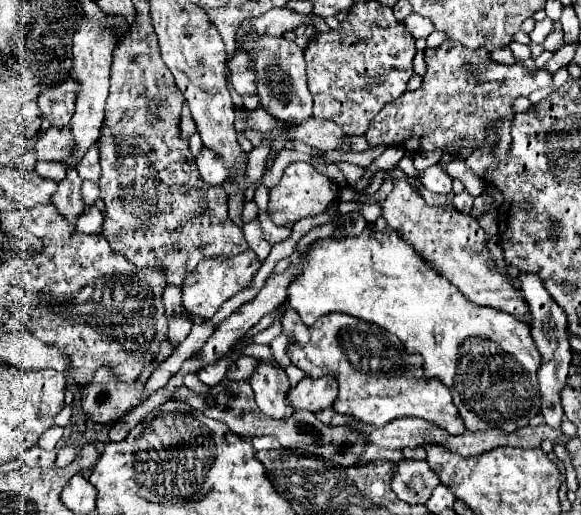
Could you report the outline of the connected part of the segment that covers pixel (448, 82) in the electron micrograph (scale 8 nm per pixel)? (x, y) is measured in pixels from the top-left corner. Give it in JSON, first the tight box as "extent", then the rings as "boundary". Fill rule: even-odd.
{"extent":[366,41,552,159],"boundary":[[[446,41],[442,47],[438,49],[426,49],[426,77],[422,81],[422,87],[418,91],[406,91],[402,97],[398,97],[398,101],[392,101],[390,105],[386,105],[370,123],[370,129],[366,131],[366,141],[376,147],[376,145],[398,145],[406,151],[430,151],[430,149],[438,149],[444,153],[452,153],[458,147],[464,147],[466,143],[476,141],[478,145],[482,145],[482,141],[486,139],[486,135],[490,131],[494,131],[500,139],[500,143],[494,149],[494,155],[498,159],[508,159],[508,151],[510,151],[510,125],[508,121],[512,121],[514,113],[510,109],[512,101],[520,95],[530,95],[536,89],[548,87],[552,85],[552,73],[548,73],[546,69],[528,69],[522,63],[516,65],[498,65],[494,61],[490,61],[490,55],[486,49],[468,49],[464,45],[458,45],[458,41]],[[490,123],[496,123],[496,127],[488,127]]]}

